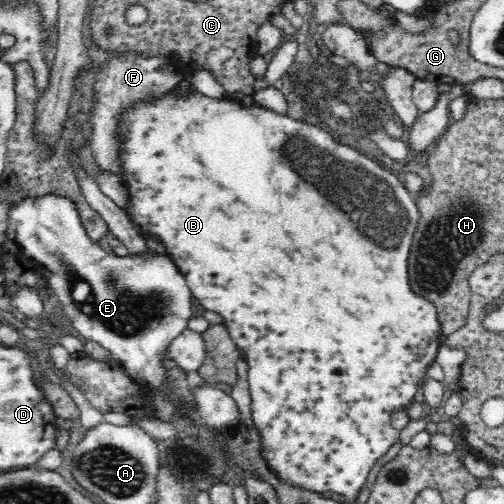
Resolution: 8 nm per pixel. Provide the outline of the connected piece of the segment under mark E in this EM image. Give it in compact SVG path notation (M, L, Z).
M65 194L25 196L17 202L10 202L6 228L8 245L19 248L27 258L42 267L44 278L62 303L63 314L68 316L74 329L86 340L97 342L109 350L112 360L122 366L134 381L143 384L150 394L156 388L162 388L166 384L162 367L166 348L176 336L188 329L193 313L194 297L176 264L168 256L151 249L126 256L106 252L90 239L76 203Z

